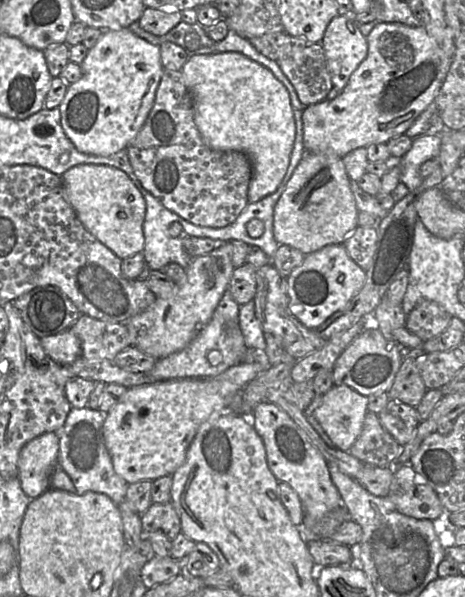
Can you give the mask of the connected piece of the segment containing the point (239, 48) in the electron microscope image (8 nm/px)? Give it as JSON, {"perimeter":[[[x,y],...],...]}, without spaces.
{"perimeter":[[[229,29],[226,37],[223,40],[215,42],[214,50],[216,52],[239,52],[268,68],[287,89],[292,107],[299,110],[304,109],[305,105],[303,105],[299,100],[293,85],[282,72],[279,65],[275,61],[267,58],[257,51],[257,49],[250,43],[248,39],[241,37],[234,30]]]}

